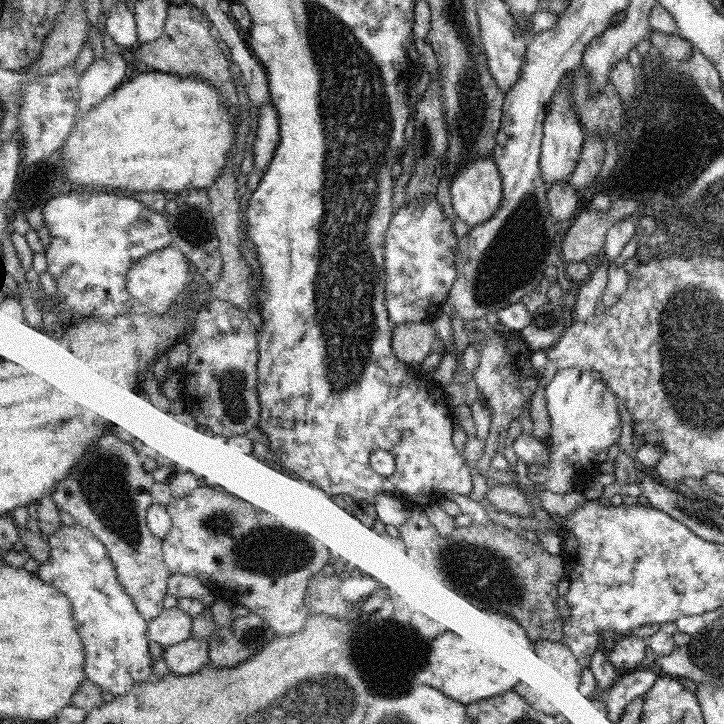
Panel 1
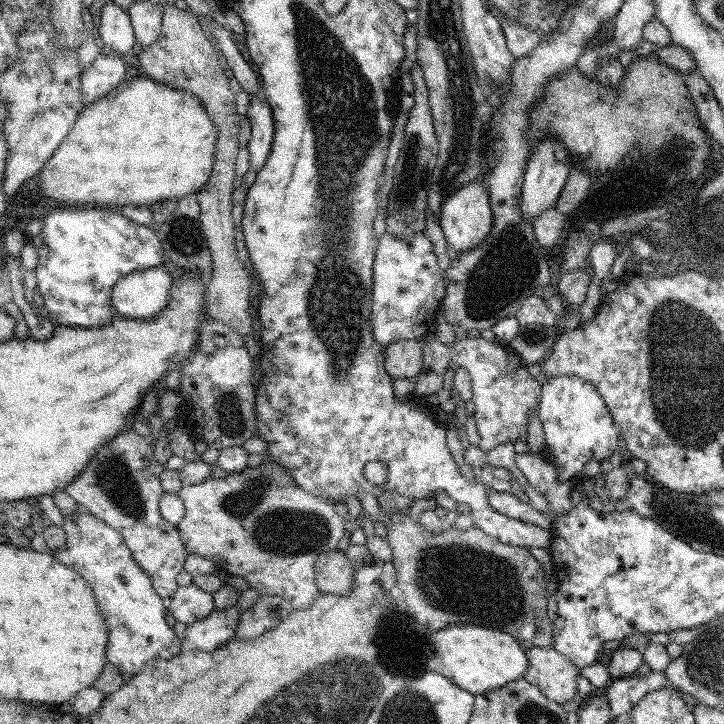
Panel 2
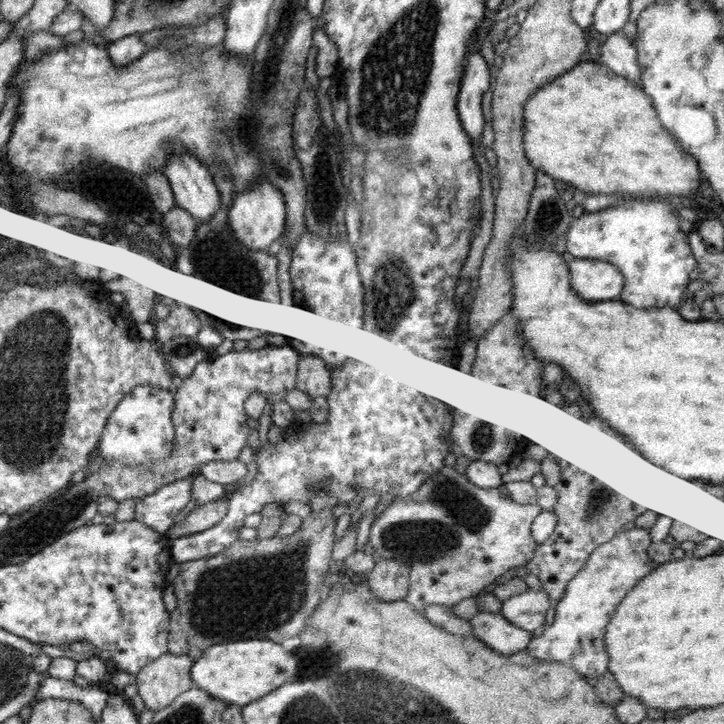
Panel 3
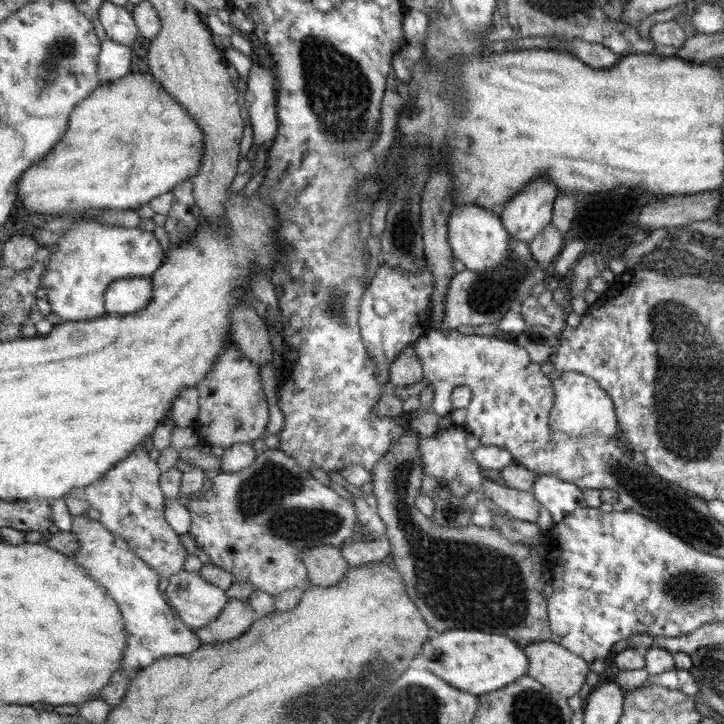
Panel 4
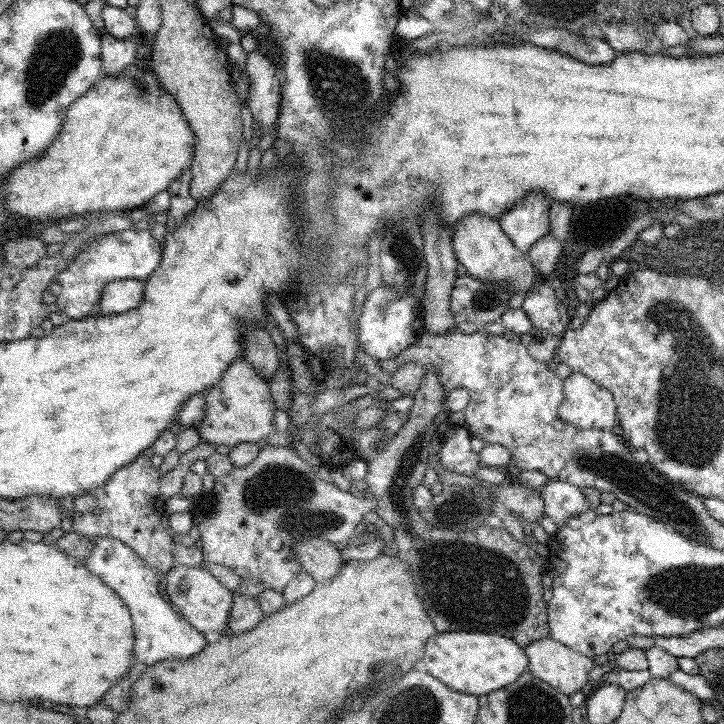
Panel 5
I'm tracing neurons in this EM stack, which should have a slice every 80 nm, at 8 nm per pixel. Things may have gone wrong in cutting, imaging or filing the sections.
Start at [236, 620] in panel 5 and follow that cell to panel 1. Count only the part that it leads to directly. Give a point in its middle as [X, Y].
[192, 657]

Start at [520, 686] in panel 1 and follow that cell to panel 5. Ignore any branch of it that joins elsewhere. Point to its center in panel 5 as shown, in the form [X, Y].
[561, 668]

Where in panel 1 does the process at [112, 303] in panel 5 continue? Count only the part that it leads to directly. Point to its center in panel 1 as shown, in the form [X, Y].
[156, 281]

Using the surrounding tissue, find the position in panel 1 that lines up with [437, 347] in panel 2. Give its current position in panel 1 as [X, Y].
[447, 333]

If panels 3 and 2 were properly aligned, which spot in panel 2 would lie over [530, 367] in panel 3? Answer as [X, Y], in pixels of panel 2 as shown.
[200, 383]

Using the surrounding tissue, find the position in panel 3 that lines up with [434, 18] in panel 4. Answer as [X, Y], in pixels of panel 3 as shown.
[295, 5]

